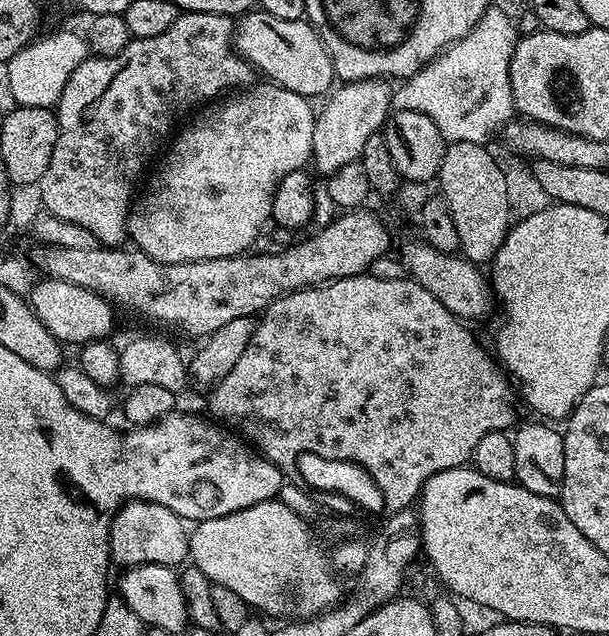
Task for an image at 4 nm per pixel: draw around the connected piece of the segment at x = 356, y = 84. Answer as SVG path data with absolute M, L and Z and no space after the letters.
M373 77L339 84L325 98L326 106L317 110L312 131L312 165L322 175L332 174L340 171L340 167L355 164L362 156L364 143L368 143L372 135L383 132L392 112L391 92L389 80Z

